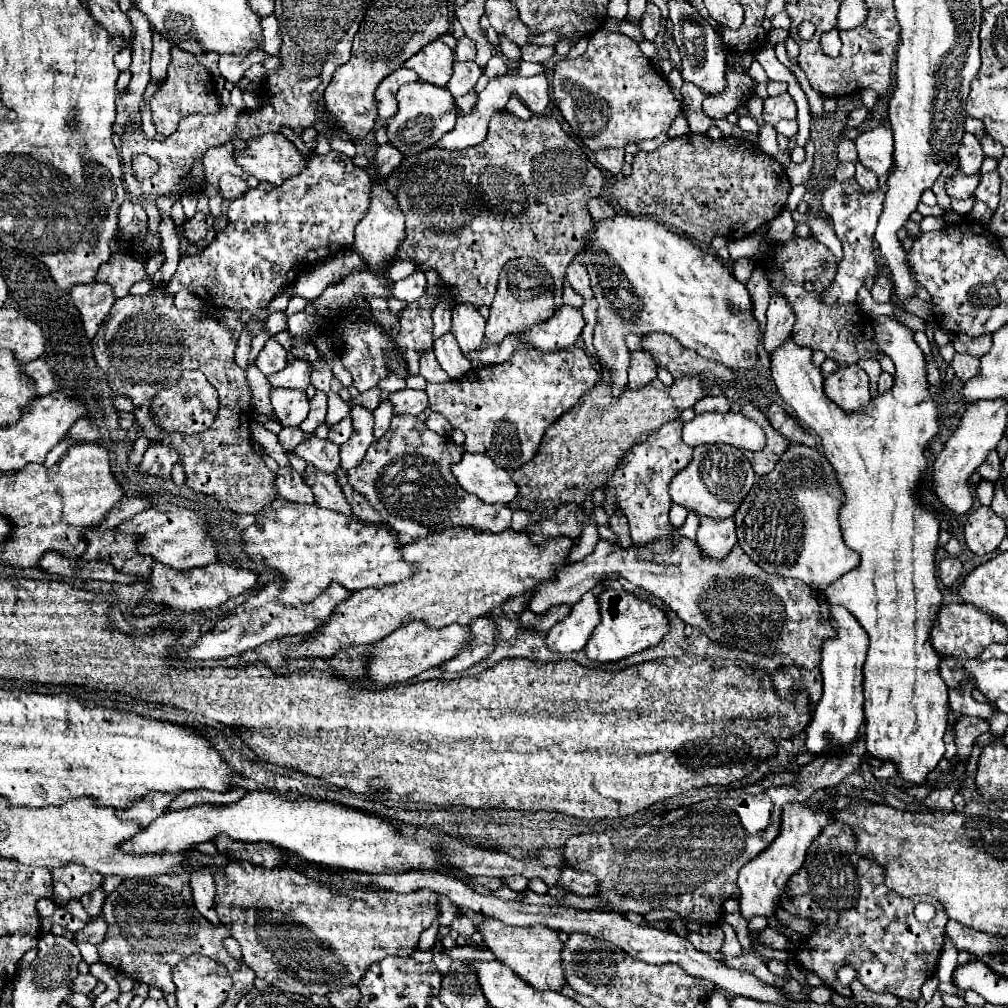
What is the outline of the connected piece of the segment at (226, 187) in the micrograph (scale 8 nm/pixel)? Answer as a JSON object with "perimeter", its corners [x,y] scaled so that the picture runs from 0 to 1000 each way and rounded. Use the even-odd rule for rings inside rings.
{"perimeter":[[[221,173],[217,179],[217,185],[219,185],[219,194],[223,198],[233,198],[247,188],[247,183],[243,177],[229,175],[229,173]]]}

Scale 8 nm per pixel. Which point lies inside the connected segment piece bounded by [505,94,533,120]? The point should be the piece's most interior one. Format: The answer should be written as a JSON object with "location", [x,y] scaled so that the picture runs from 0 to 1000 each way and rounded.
{"location":[511,105]}

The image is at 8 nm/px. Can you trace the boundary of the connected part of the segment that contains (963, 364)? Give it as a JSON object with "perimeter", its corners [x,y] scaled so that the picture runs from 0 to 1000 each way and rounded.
{"perimeter":[[[947,351],[943,363],[945,363],[945,367],[953,379],[961,379],[963,375],[971,373],[971,355],[967,355],[967,353]]]}

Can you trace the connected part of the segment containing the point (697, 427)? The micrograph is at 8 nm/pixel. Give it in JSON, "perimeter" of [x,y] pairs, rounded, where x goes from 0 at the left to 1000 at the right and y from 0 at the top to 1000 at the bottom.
{"perimeter":[[[735,409],[727,411],[693,411],[678,421],[678,438],[693,440],[725,440],[737,446],[757,446],[757,427]]]}

